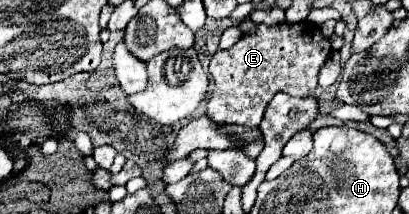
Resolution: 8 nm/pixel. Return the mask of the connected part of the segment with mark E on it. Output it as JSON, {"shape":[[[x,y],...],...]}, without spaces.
{"shape":[[[307,21],[279,25],[259,23],[253,33],[243,35],[231,49],[219,49],[211,57],[209,73],[213,85],[211,99],[207,103],[207,115],[215,123],[257,127],[263,119],[267,103],[275,93],[283,91],[293,97],[303,97],[315,91],[319,69],[329,59],[329,53],[331,41],[313,23],[311,27]]]}

